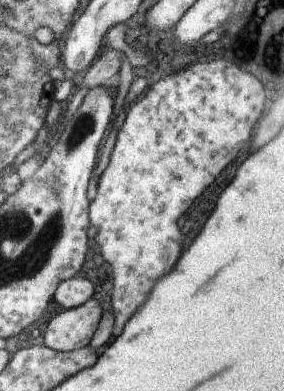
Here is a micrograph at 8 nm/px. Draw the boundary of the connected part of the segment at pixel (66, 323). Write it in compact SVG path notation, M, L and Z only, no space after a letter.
M88 299L83 305L55 315L41 341L48 349L69 352L89 346L103 315L99 301Z

